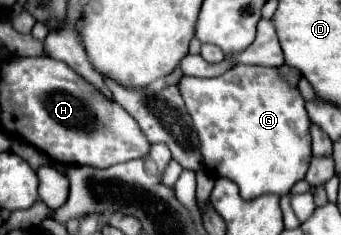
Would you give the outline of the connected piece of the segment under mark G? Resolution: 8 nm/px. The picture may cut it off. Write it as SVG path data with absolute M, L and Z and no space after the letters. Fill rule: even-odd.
M238 64L218 78L184 76L180 80L180 92L200 138L206 170L234 180L240 186L240 196L244 200L252 200L262 194L284 196L298 180L304 178L306 168L310 166L312 160L312 144L310 144L312 122L308 118L304 106L306 102L300 96L300 90L296 86L290 86L280 76L280 68Z

